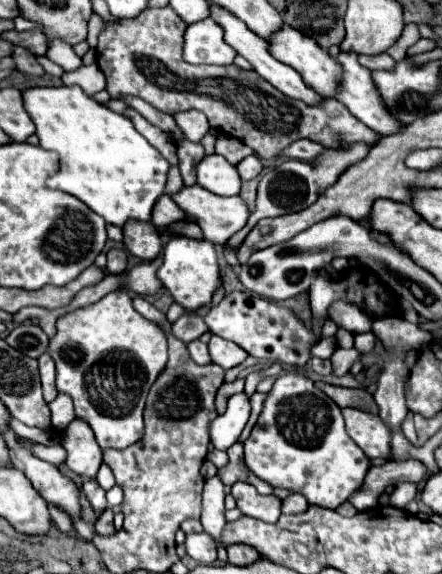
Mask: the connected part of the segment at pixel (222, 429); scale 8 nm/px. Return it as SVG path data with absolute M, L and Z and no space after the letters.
M234 394L228 400L228 408L222 416L210 422L210 442L216 450L228 450L240 436L250 416L250 398L246 394Z

